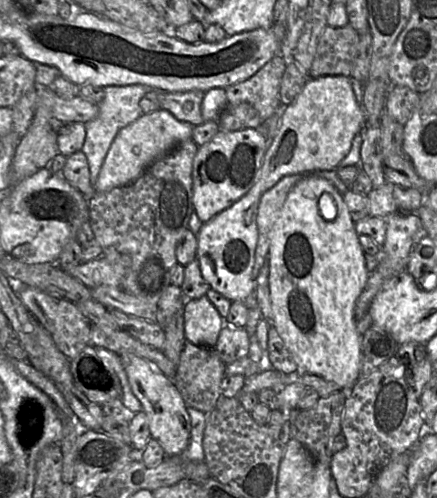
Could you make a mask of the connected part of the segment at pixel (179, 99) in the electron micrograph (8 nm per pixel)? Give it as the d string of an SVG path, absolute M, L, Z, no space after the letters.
M192 90L186 92L159 92L159 107L170 112L176 119L191 124L203 124L201 103L204 92Z

